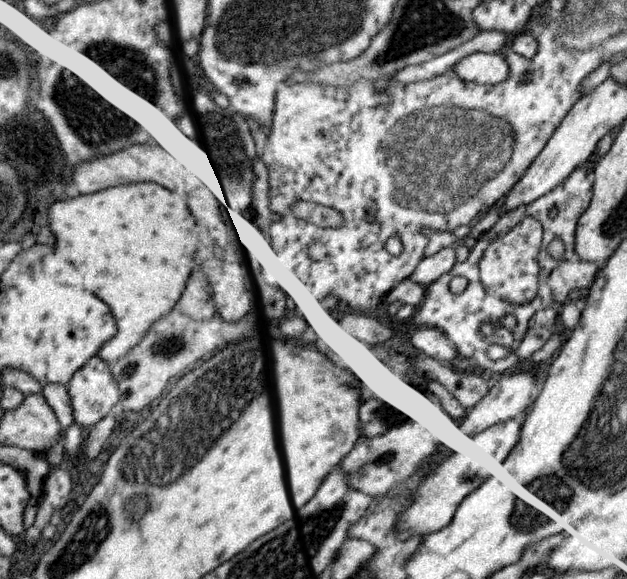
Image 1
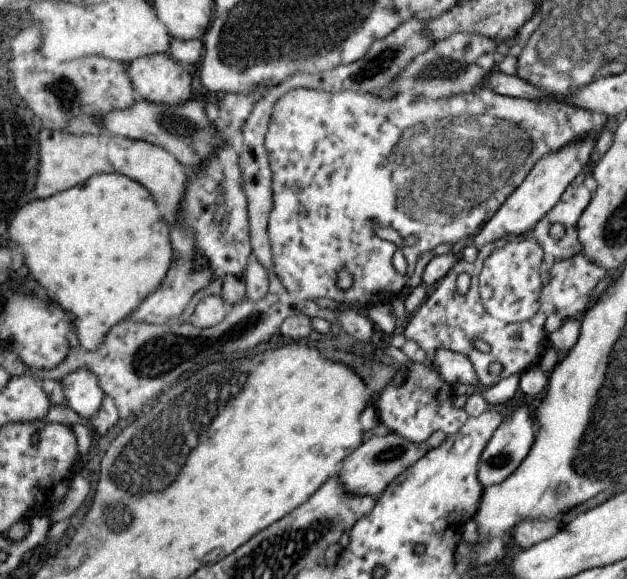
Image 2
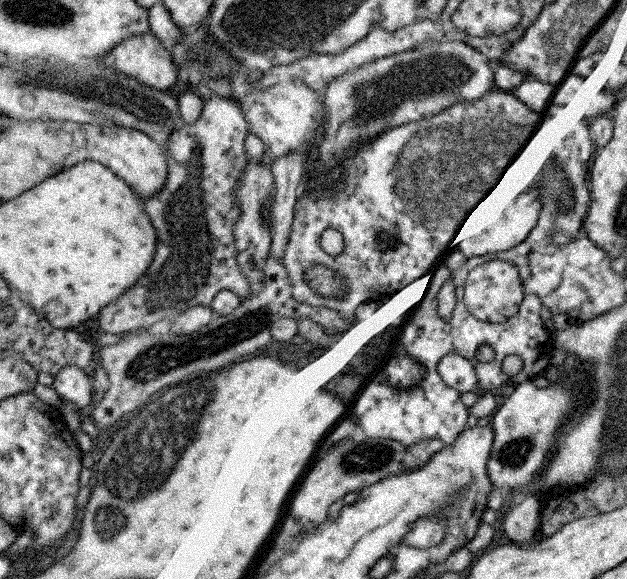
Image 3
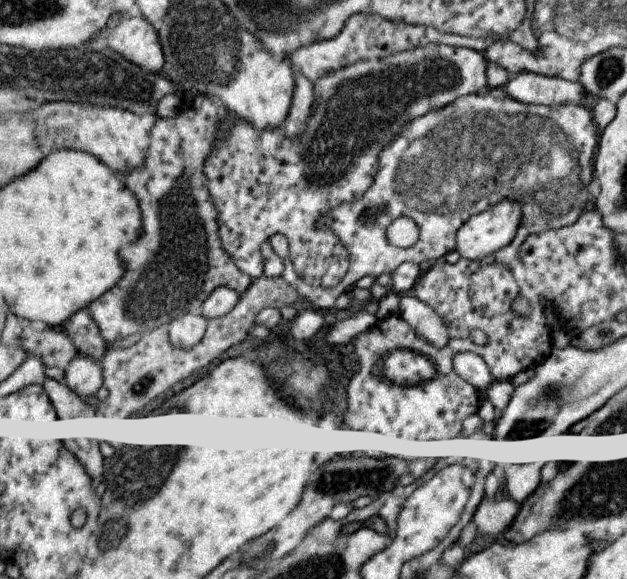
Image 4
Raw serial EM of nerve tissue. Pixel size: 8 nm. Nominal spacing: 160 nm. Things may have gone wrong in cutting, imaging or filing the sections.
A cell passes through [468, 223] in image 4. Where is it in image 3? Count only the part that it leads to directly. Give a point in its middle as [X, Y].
[507, 225]

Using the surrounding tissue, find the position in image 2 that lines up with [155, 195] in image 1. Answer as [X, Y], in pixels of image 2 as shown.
[147, 192]

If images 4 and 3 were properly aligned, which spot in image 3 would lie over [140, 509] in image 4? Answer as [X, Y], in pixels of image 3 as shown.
[140, 495]

